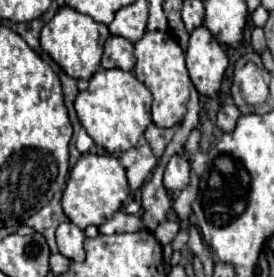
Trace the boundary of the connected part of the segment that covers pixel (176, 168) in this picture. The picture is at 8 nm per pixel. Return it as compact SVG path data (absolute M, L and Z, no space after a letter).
M175 154L175 156L169 160L167 168L165 168L165 176L163 176L165 188L167 188L169 192L179 192L179 190L183 190L183 188L189 184L189 170L191 170L191 166L189 166L187 158L185 158L183 154Z

